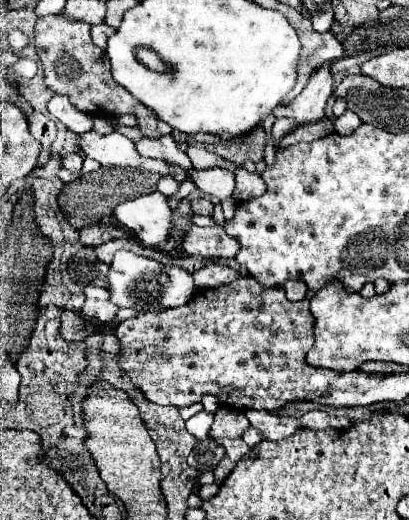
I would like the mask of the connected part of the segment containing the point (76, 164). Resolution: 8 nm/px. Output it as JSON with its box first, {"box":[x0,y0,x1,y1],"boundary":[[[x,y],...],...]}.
{"box":[63,153,83,175],"boundary":[[[69,153],[69,155],[65,155],[65,157],[63,157],[63,167],[69,169],[71,173],[79,175],[81,169],[83,169],[83,159],[81,159],[81,155],[77,155],[77,153]]]}

